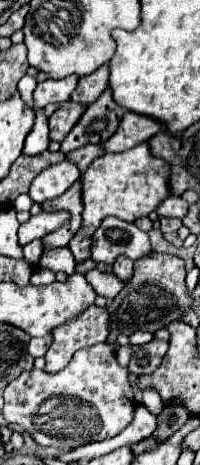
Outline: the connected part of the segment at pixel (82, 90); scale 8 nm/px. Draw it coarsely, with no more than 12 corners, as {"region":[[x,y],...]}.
{"region":[[109,67],[79,79],[71,99],[93,103],[109,87]]}

